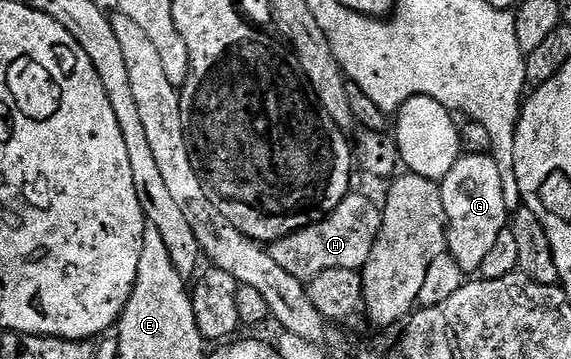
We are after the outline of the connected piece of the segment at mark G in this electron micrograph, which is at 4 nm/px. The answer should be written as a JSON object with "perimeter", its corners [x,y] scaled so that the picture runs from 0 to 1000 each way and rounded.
{"perimeter":[[[855,429],[806,432],[800,457],[771,504],[771,540],[776,604],[783,616],[783,702],[799,724],[813,766],[830,766],[891,618],[867,440]]]}

